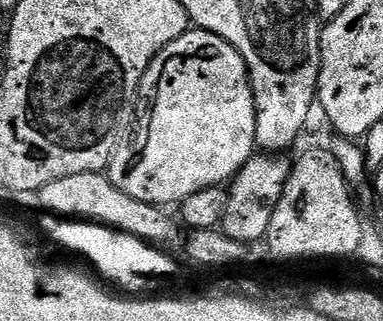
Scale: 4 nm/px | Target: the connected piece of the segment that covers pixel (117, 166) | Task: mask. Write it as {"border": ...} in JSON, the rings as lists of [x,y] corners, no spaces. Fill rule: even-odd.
{"border":[[[190,29],[182,37],[170,41],[170,45],[166,45],[166,49],[162,49],[162,53],[158,53],[154,57],[154,61],[142,77],[140,94],[134,112],[134,130],[131,135],[132,144],[129,147],[127,145],[121,146],[116,150],[108,163],[106,174],[108,180],[115,187],[122,189],[122,193],[126,193],[138,201],[157,205],[168,205],[164,203],[179,205],[184,202],[186,197],[190,197],[194,193],[204,191],[208,187],[219,187],[235,179],[236,174],[242,169],[242,165],[246,165],[246,161],[252,158],[258,147],[256,141],[256,102],[252,92],[252,80],[248,78],[248,67],[244,63],[243,57],[238,53],[238,49],[231,47],[222,37],[199,29]]]}

